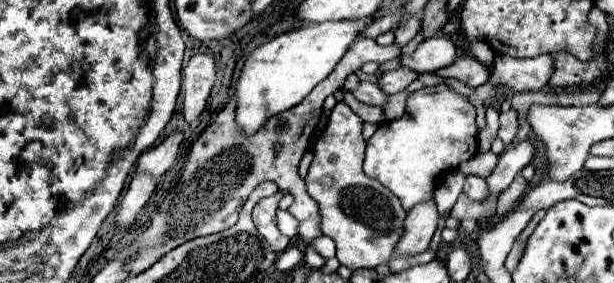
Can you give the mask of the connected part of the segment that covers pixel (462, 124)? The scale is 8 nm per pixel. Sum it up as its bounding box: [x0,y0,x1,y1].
[363,83,477,211]

